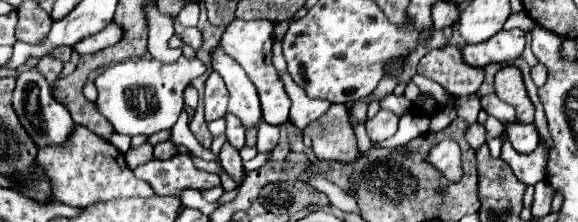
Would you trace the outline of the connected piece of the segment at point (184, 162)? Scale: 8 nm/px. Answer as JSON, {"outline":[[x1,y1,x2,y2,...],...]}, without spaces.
{"outline":[[176,154,170,160,150,160,138,166,134,174,148,182,158,196,180,196,184,188,202,192,220,184,216,174,198,170,188,154]]}

